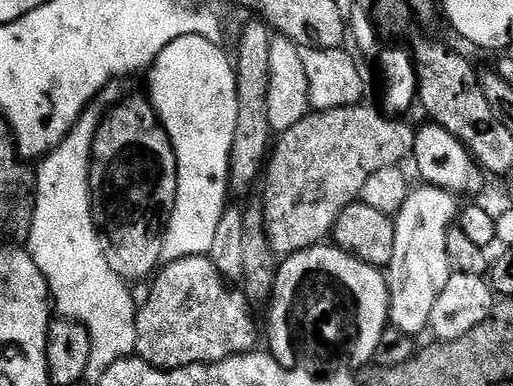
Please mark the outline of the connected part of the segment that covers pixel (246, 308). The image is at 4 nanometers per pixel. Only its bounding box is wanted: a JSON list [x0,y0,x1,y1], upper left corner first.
[134,256,258,370]

